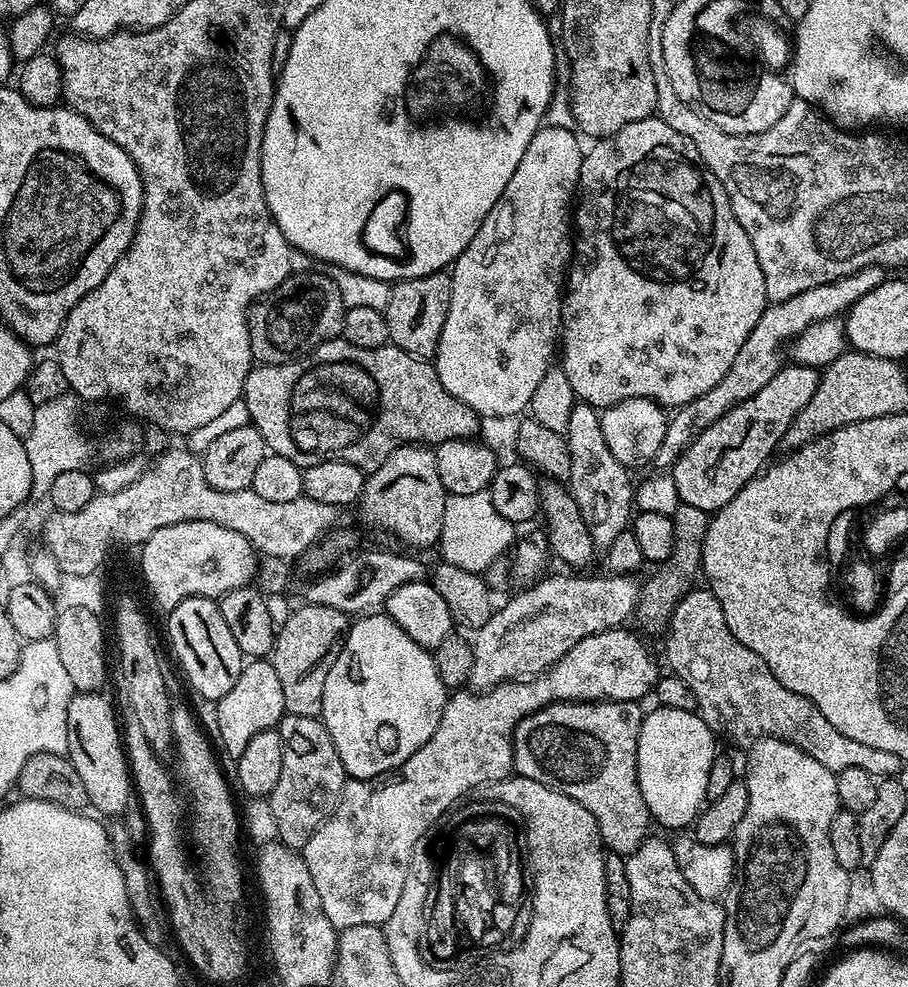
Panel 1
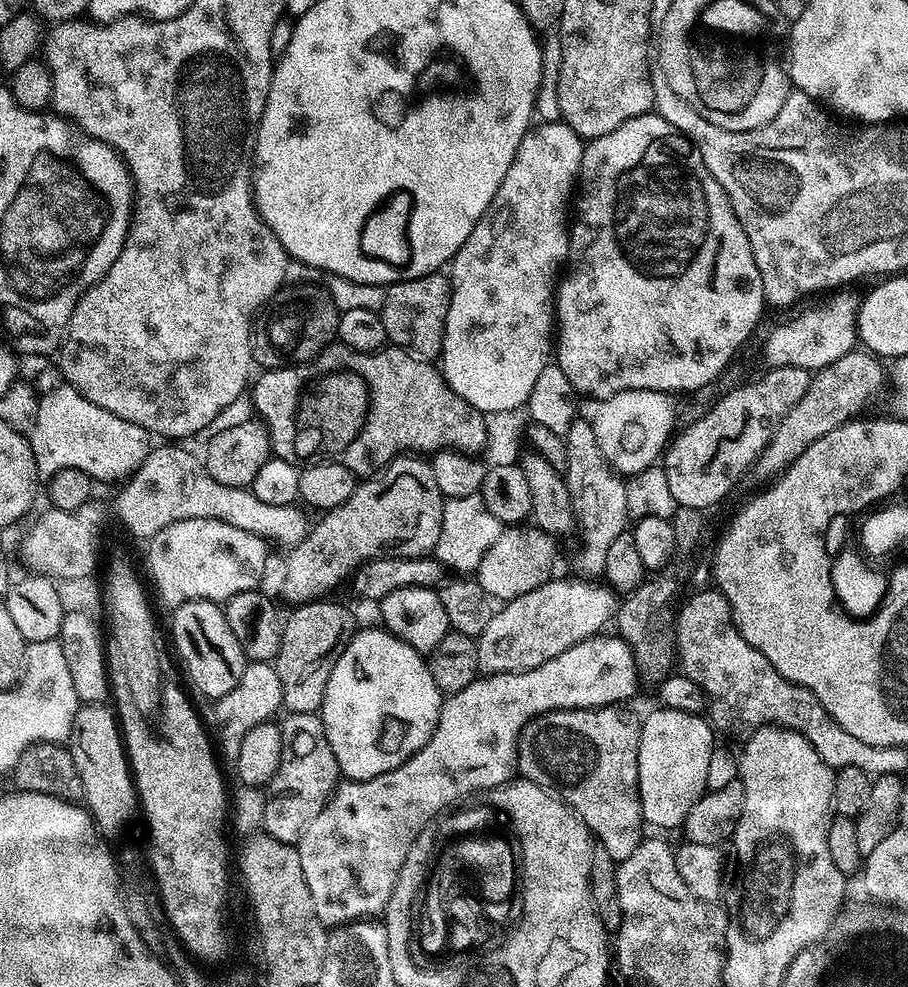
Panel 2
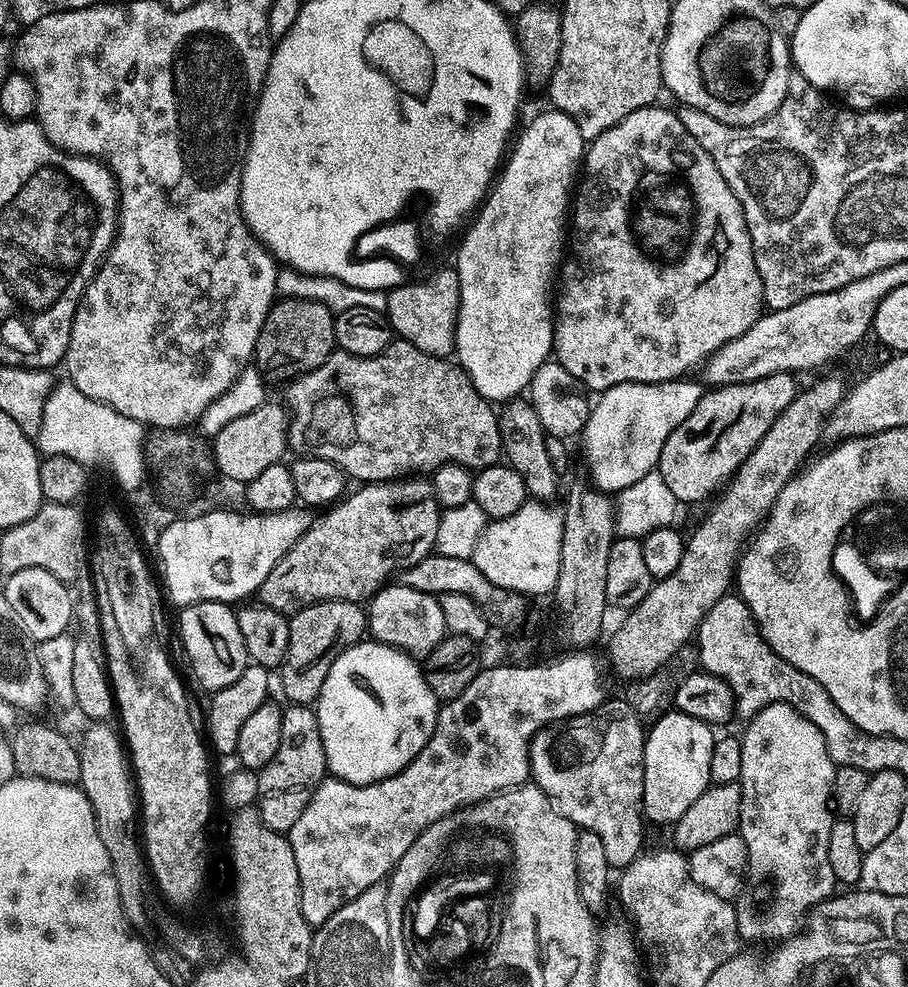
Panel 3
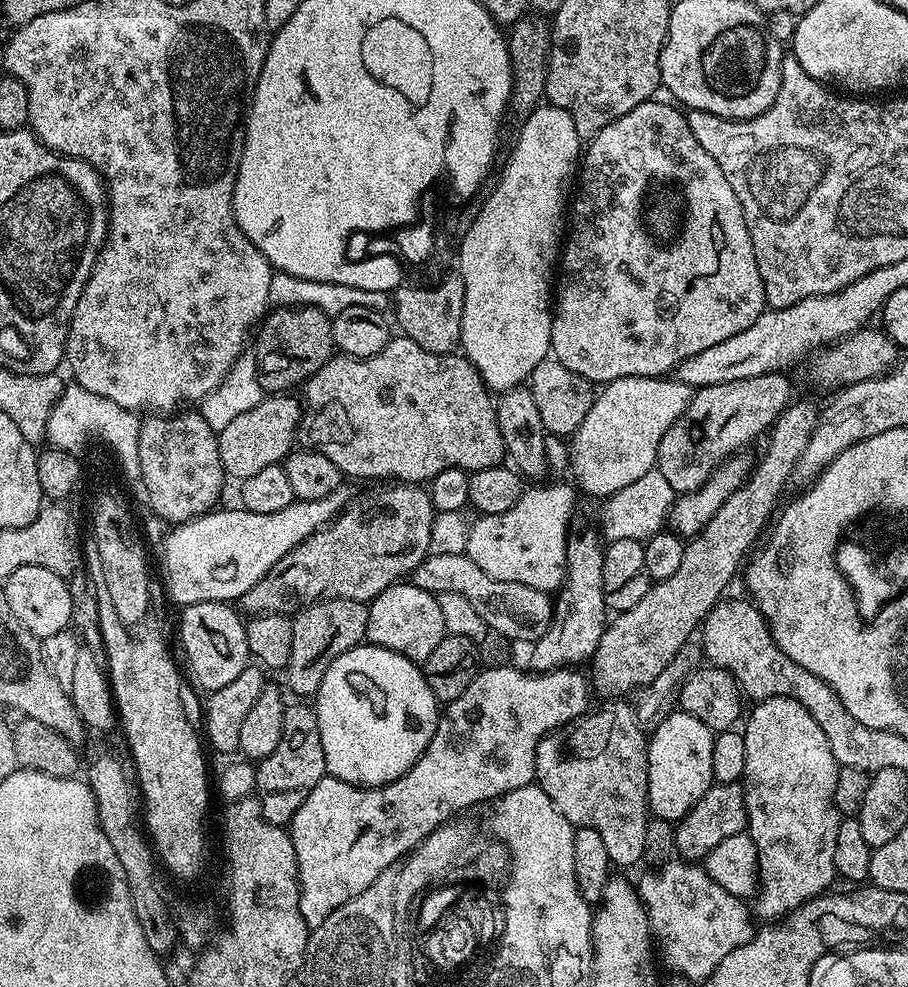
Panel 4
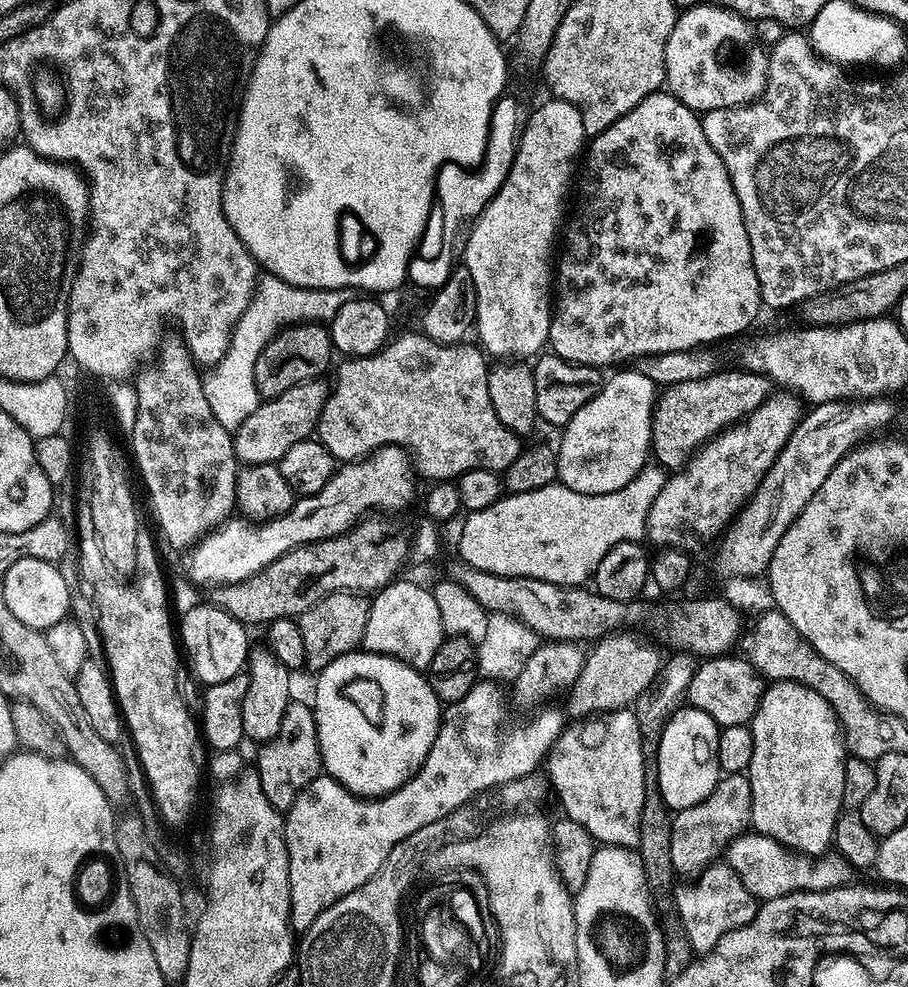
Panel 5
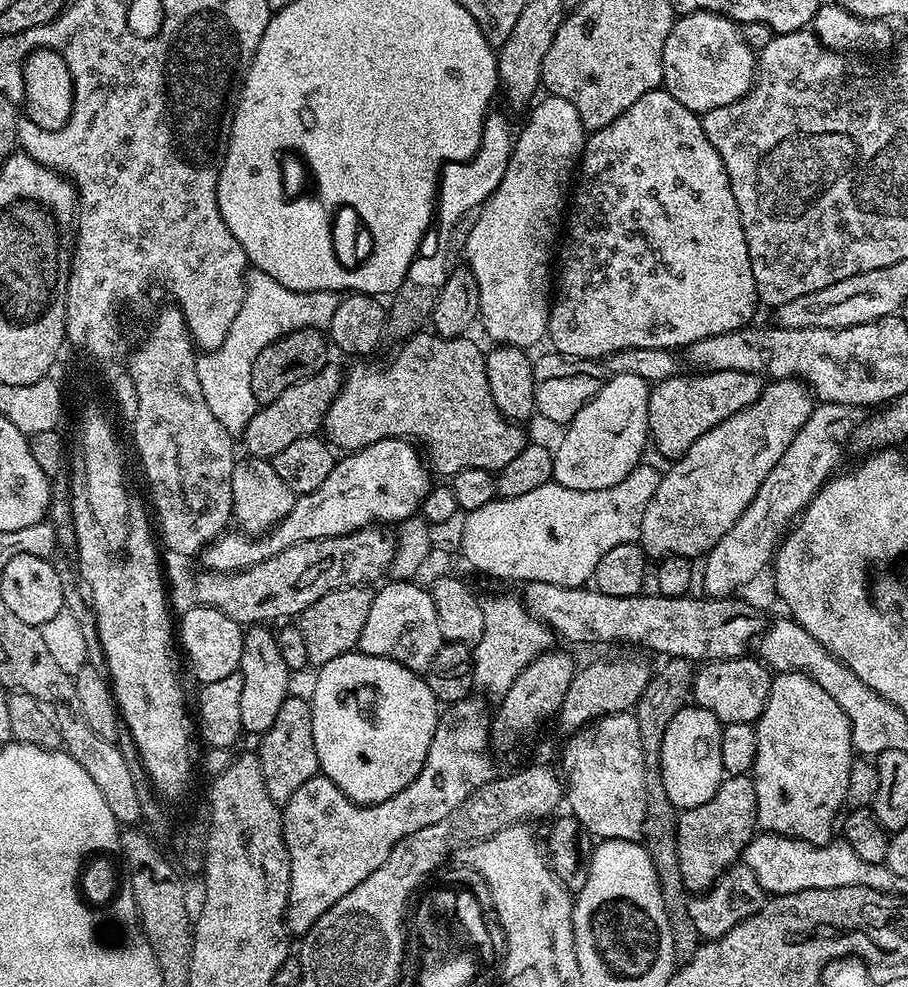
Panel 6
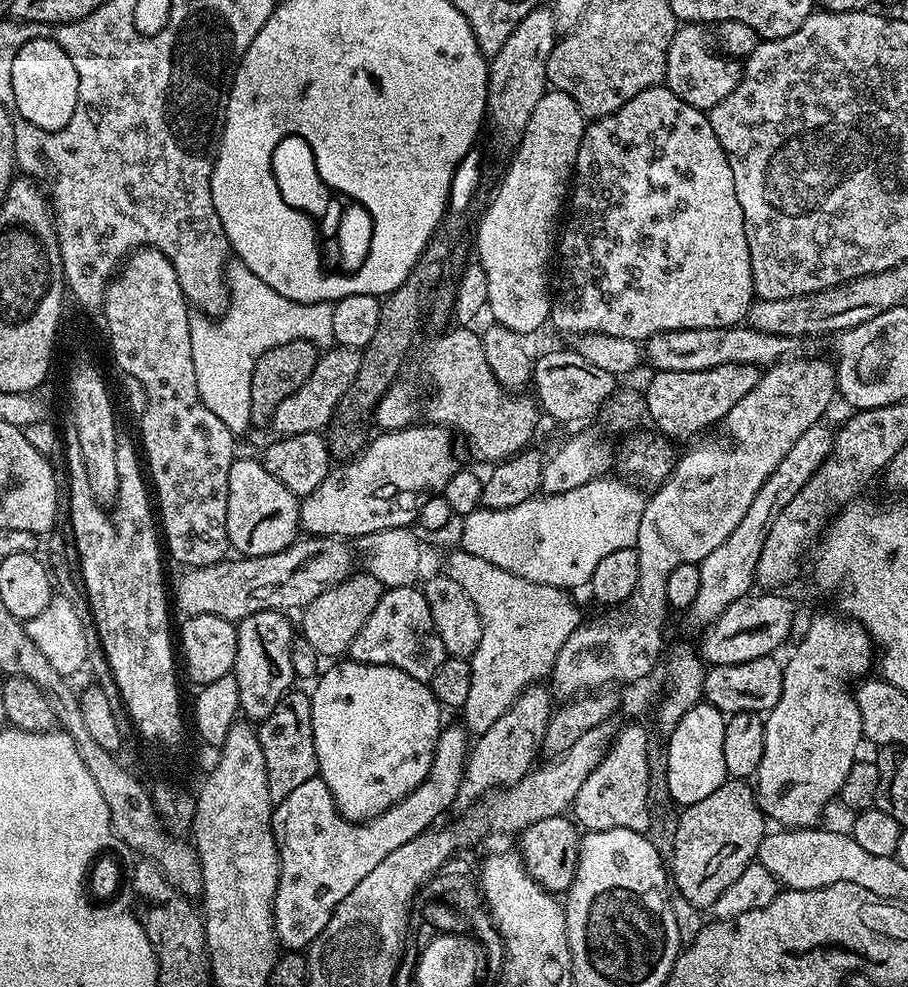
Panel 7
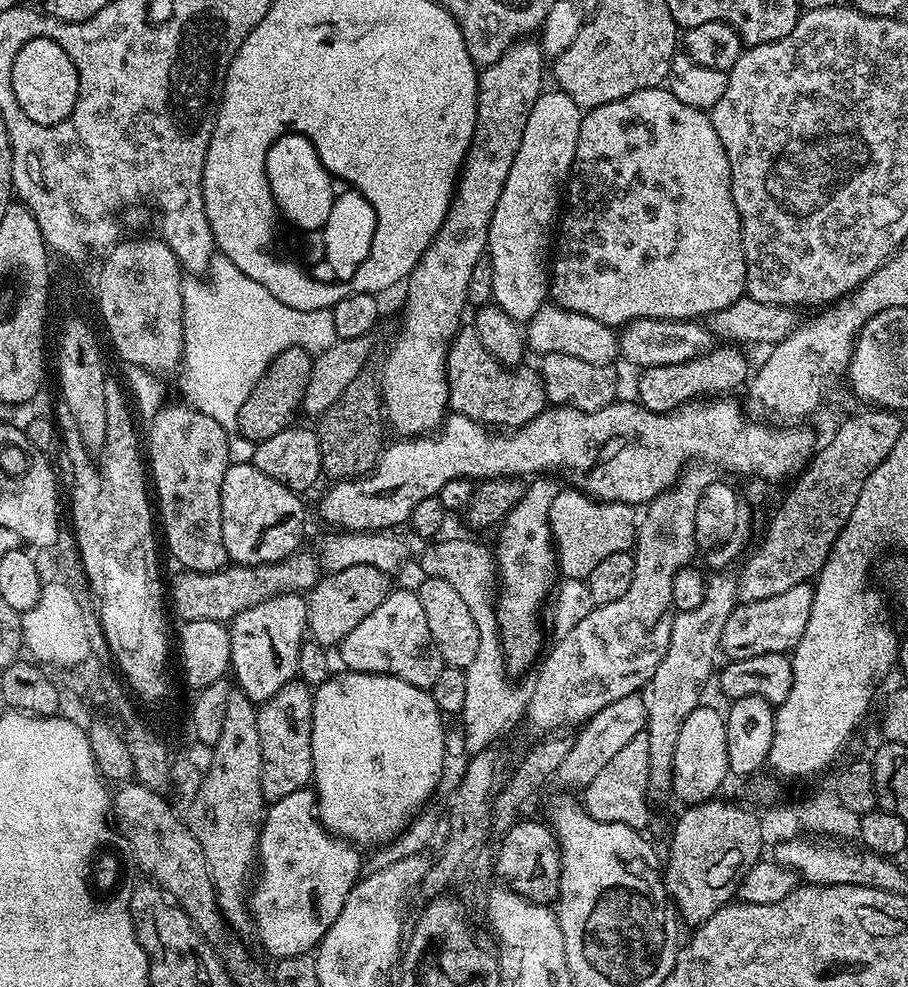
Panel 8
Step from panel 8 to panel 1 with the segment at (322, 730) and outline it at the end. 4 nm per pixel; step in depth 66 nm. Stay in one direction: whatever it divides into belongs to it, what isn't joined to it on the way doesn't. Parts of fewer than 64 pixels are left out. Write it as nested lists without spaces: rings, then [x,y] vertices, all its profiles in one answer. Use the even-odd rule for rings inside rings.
[[[364,614],[351,625],[344,645],[326,674],[320,716],[349,777],[375,780],[405,764],[434,734],[444,713],[446,689],[432,661],[432,652],[418,646],[386,614]]]

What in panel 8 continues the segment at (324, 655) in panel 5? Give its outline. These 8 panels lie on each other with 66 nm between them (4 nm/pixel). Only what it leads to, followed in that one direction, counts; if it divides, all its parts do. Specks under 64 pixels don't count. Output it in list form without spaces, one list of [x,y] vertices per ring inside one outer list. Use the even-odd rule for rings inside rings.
[[[365,564],[346,566],[346,570],[321,575],[320,580],[306,596],[308,601],[307,635],[323,646],[331,646],[330,644],[338,646],[346,638],[346,634],[350,634],[350,630],[354,630],[354,626],[358,626],[358,622],[362,622],[362,618],[366,618],[366,614],[374,614],[374,610],[378,610],[378,606],[382,606],[382,602],[386,602],[389,592],[394,588],[394,584],[388,580],[391,580],[389,573]]]

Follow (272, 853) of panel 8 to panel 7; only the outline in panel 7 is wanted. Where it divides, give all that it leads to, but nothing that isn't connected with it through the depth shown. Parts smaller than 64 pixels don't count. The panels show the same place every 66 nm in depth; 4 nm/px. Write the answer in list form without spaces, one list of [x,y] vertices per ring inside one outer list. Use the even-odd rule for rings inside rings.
[[[459,723],[449,728],[447,725],[440,733],[432,769],[425,780],[405,800],[372,820],[347,820],[338,810],[326,782],[319,775],[310,778],[310,782],[302,782],[302,786],[297,786],[291,794],[286,794],[286,798],[279,800],[272,809],[272,833],[280,855],[280,877],[276,897],[272,899],[272,922],[276,927],[276,939],[285,949],[307,949],[314,938],[326,930],[326,922],[330,922],[338,902],[342,902],[342,898],[346,898],[346,894],[350,894],[350,890],[354,890],[354,886],[358,886],[358,882],[362,882],[362,878],[366,878],[366,874],[370,874],[370,870],[374,870],[374,866],[378,866],[386,854],[394,854],[398,846],[433,827],[439,821],[436,819],[448,807],[451,809],[455,805],[469,751],[469,733]]]

